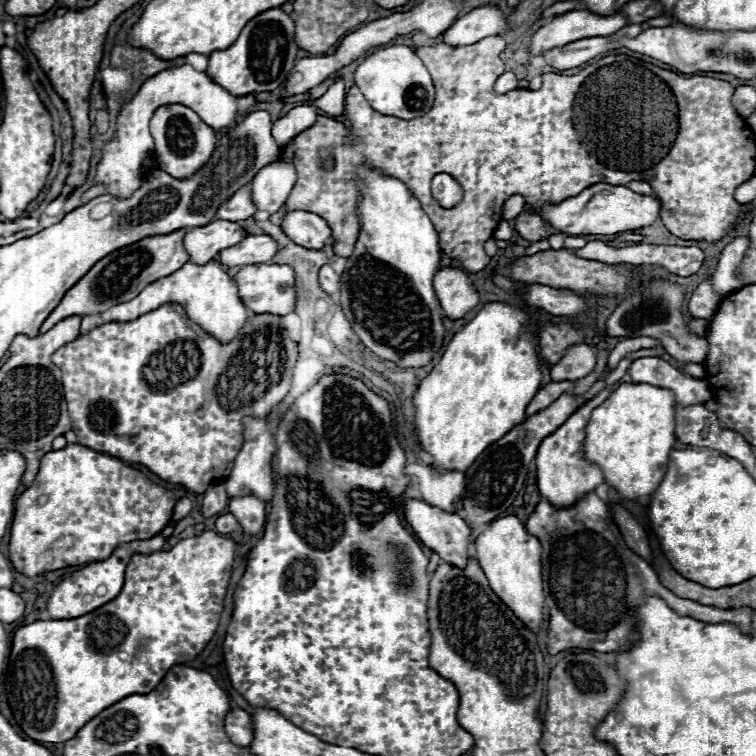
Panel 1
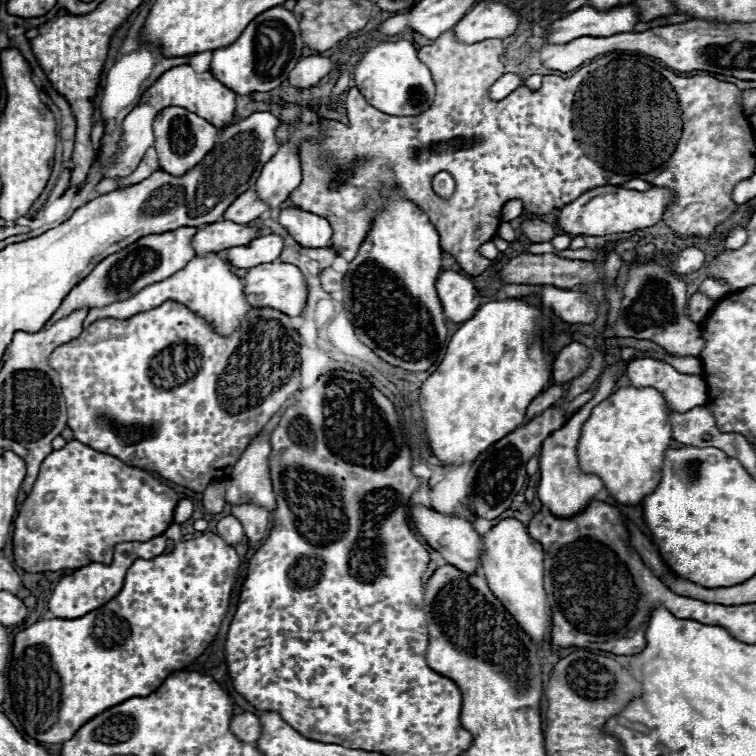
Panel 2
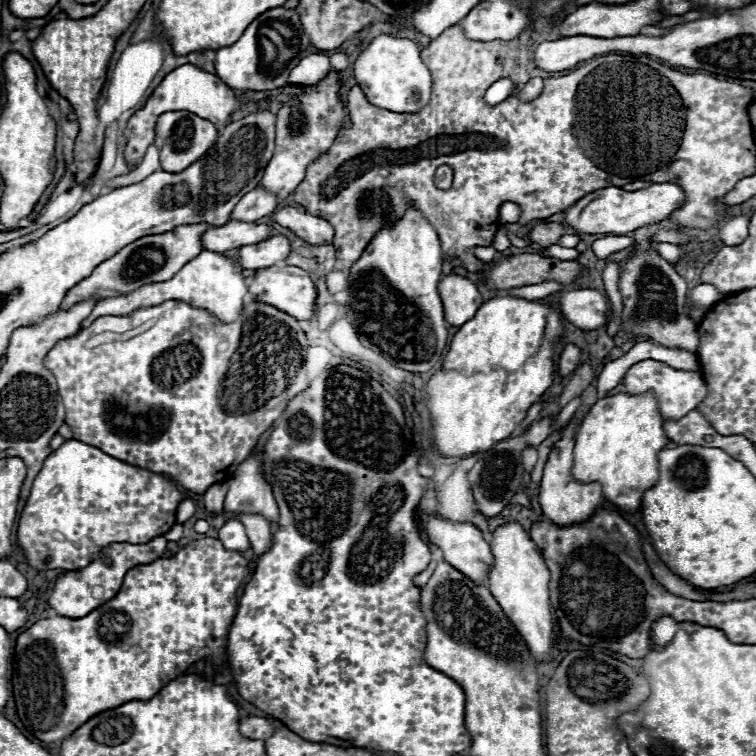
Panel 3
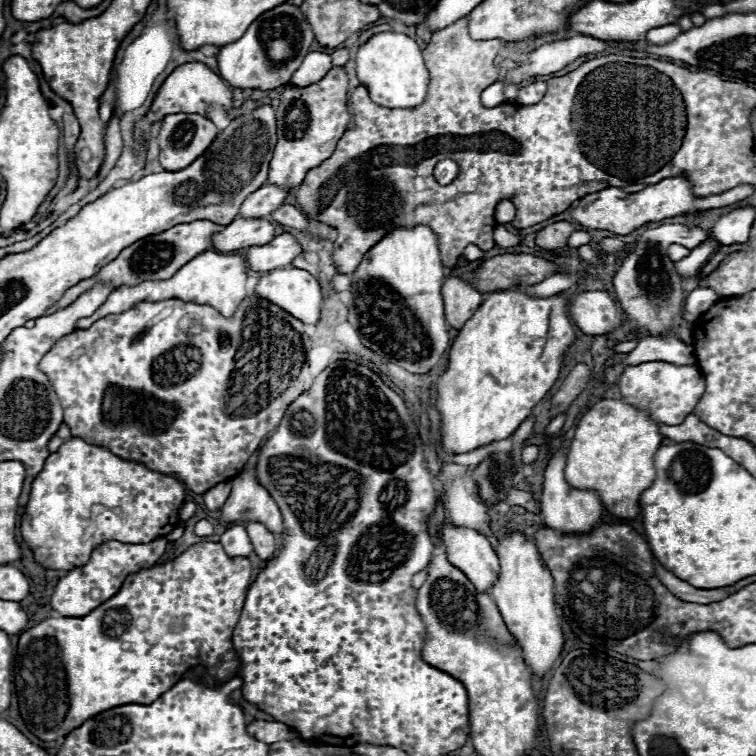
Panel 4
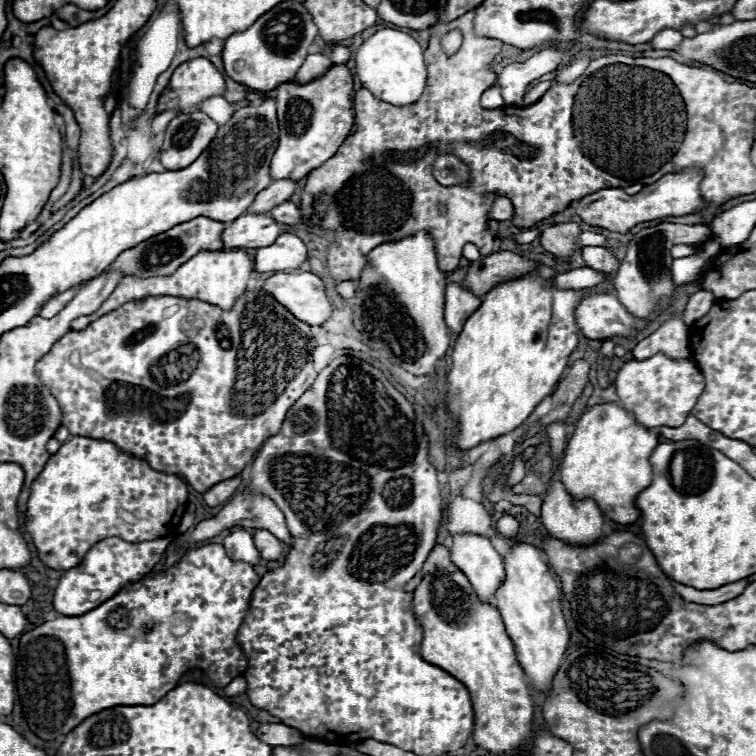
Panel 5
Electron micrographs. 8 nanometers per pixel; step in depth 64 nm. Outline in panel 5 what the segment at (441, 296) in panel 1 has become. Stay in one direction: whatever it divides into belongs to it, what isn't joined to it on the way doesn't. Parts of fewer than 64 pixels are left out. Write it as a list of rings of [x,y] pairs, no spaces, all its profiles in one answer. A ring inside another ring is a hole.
[[[458,282],[446,284],[446,310],[444,310],[444,318],[446,318],[446,326],[450,328],[450,332],[460,332],[464,322],[468,320],[468,316],[472,316],[472,312],[482,304],[480,296],[474,296],[468,288],[464,288]]]

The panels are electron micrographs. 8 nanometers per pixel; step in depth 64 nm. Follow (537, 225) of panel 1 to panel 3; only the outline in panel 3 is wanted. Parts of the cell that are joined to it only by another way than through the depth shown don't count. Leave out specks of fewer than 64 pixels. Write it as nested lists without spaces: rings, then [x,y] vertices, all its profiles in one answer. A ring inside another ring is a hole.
[[[548,222],[548,224],[538,224],[530,230],[530,240],[540,244],[540,246],[552,246],[560,240],[560,236],[566,234],[566,226],[564,224],[556,224],[556,222]]]

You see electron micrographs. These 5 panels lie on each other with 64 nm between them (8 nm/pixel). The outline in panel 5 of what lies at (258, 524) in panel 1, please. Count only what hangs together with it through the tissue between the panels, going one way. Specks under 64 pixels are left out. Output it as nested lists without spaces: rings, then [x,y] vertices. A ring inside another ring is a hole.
[[[256,528],[252,536],[254,536],[254,544],[260,552],[260,558],[264,558],[264,560],[278,560],[280,558],[284,546],[280,544],[280,540],[276,536],[272,536],[264,528]]]

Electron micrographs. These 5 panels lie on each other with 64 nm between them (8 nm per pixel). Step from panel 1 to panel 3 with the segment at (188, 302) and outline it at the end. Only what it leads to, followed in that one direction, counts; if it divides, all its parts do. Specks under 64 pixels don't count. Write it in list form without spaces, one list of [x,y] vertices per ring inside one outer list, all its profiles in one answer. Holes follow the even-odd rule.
[[[204,250],[166,282],[144,284],[126,296],[116,296],[116,298],[98,302],[92,314],[82,322],[82,328],[88,328],[100,316],[126,316],[128,312],[136,312],[136,308],[148,308],[148,304],[162,304],[164,300],[184,300],[186,304],[192,304],[194,308],[204,308],[212,312],[212,316],[216,316],[220,322],[230,324],[232,320],[238,320],[240,312],[244,310],[244,298],[248,292],[244,284],[244,276],[236,270],[236,266],[238,266],[236,260],[226,258],[218,252]]]

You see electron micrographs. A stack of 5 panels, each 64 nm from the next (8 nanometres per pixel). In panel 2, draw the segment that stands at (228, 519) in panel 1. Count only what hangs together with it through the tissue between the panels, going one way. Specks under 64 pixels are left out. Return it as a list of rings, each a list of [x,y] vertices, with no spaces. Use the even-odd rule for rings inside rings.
[[[226,516],[218,522],[218,536],[224,538],[228,544],[236,546],[238,542],[242,542],[244,538],[244,530],[242,530],[242,524],[234,518],[234,516]]]

